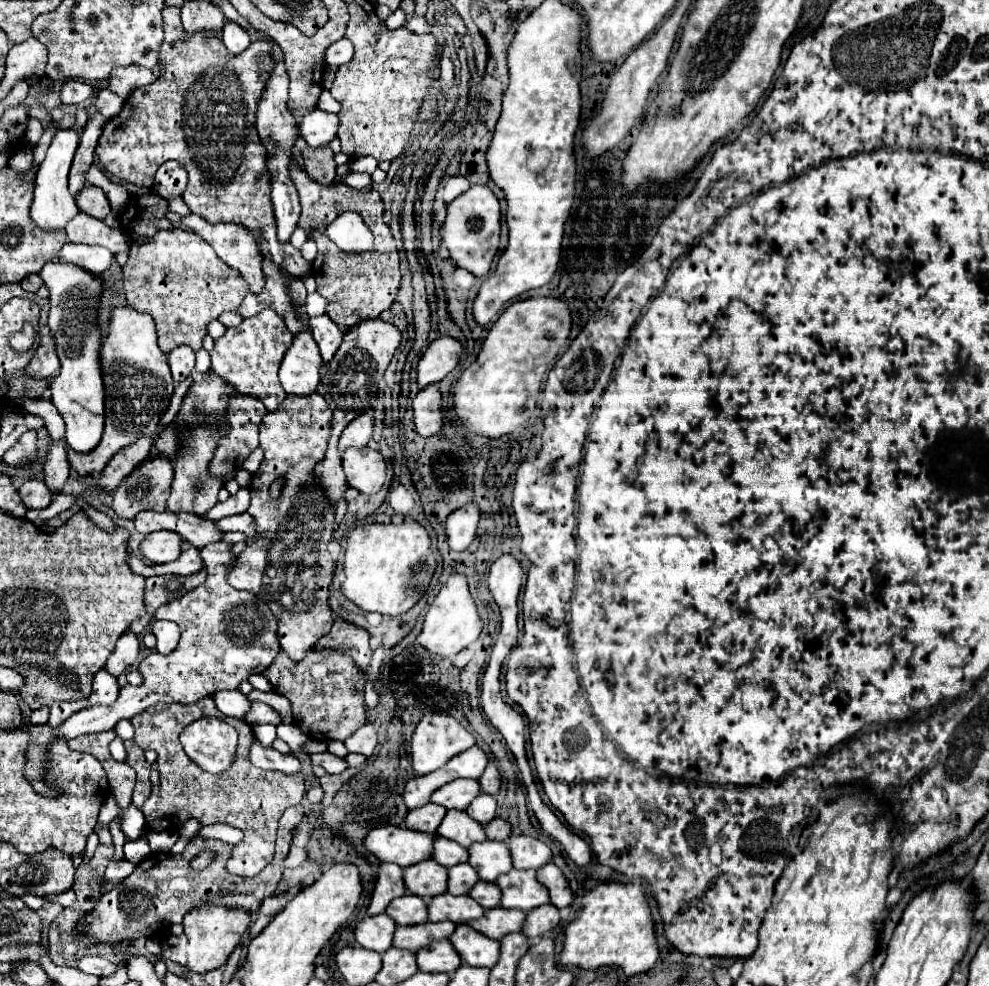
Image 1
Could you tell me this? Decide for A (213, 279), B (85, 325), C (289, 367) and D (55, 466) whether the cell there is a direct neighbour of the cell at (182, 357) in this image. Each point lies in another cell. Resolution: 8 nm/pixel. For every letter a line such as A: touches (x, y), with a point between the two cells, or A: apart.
A: touches (182, 345)
B: apart
C: apart
D: apart

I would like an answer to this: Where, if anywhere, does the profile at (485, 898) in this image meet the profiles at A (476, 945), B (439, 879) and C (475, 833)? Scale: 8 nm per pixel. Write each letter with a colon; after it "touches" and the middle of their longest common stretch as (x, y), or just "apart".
A: apart
B: apart
C: apart

